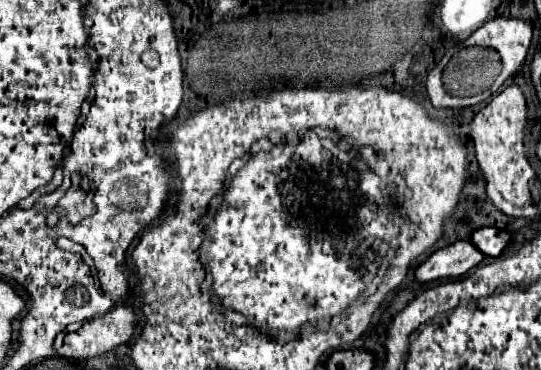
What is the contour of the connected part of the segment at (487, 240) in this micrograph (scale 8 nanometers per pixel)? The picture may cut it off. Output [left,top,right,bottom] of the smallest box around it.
[471,227,509,257]

